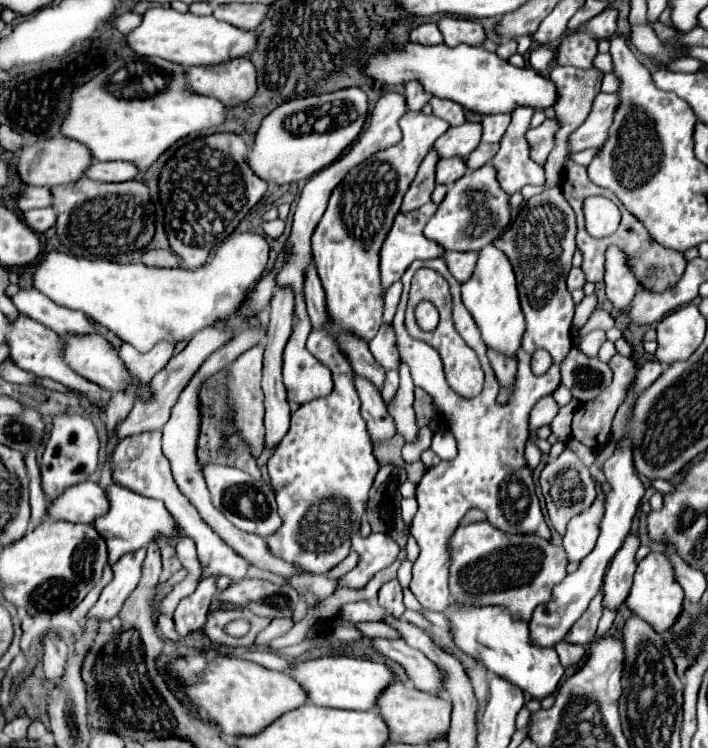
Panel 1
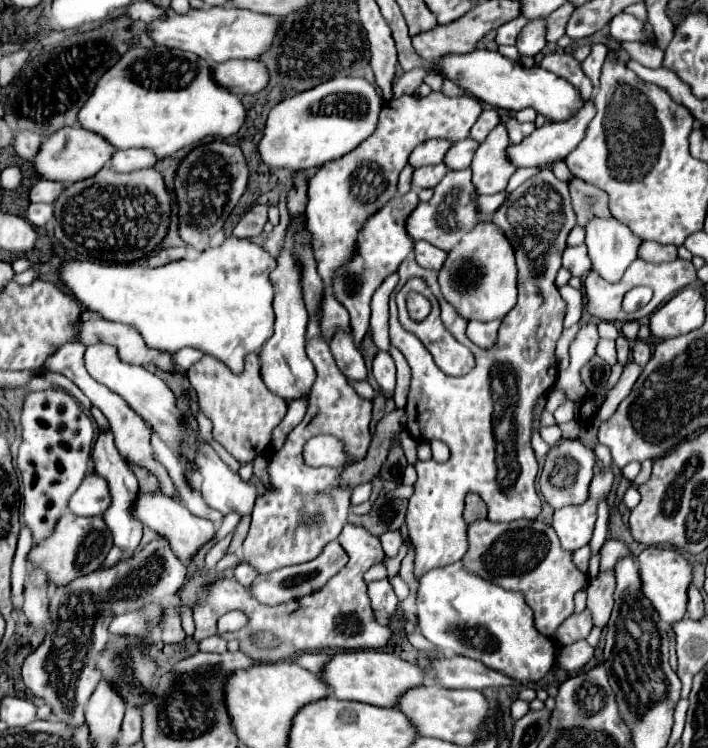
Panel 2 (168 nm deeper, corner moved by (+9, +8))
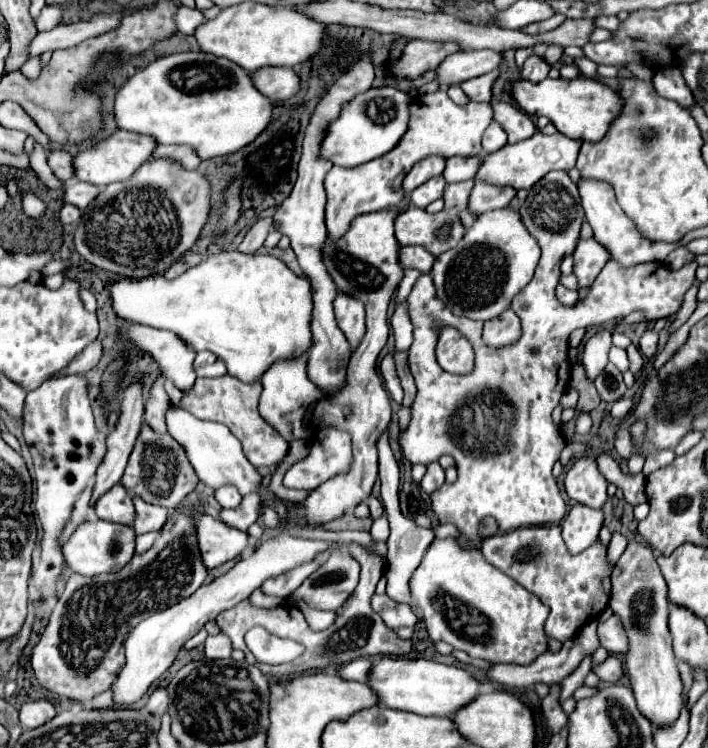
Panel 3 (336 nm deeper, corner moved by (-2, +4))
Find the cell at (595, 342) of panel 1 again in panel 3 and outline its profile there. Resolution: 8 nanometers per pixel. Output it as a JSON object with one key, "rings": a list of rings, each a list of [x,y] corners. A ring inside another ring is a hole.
{"rings":[[[601,329],[593,337],[587,339],[583,353],[581,353],[581,363],[583,363],[589,379],[595,379],[595,375],[599,375],[599,371],[603,371],[603,367],[609,361],[607,359],[609,349],[611,349],[611,333],[607,329]]]}

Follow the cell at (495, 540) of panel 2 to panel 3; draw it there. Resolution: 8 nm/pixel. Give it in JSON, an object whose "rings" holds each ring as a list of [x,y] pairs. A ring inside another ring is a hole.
{"rings":[[[559,525],[521,527],[503,535],[487,537],[481,545],[483,555],[491,565],[511,575],[519,585],[537,595],[541,603],[549,607],[545,633],[559,641],[571,639],[571,635],[583,629],[587,621],[597,619],[599,613],[607,609],[613,571],[613,563],[607,559],[607,549],[607,545],[595,541],[583,553],[571,555],[561,539]]]}

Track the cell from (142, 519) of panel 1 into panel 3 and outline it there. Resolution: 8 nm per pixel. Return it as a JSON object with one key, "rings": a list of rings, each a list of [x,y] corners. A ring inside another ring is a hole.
{"rings":[[[211,515],[199,517],[197,537],[199,537],[199,549],[203,555],[203,563],[209,569],[215,569],[215,567],[239,557],[247,549],[251,549],[249,535],[245,531],[229,527],[227,523],[223,523]]]}

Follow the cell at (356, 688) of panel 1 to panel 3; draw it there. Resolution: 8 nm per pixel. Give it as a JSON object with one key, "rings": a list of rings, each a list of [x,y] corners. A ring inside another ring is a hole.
{"rings":[[[381,659],[369,675],[369,685],[375,689],[379,703],[391,709],[403,709],[417,715],[455,715],[479,695],[479,681],[465,669],[455,665],[435,663],[431,659]]]}

